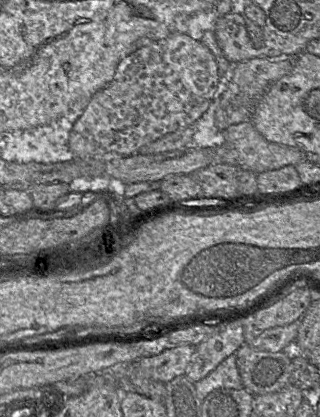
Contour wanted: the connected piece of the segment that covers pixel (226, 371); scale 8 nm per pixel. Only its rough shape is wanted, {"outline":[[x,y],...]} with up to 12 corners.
{"outline":[[236,355],[194,382],[203,401],[220,388],[242,389]]}

